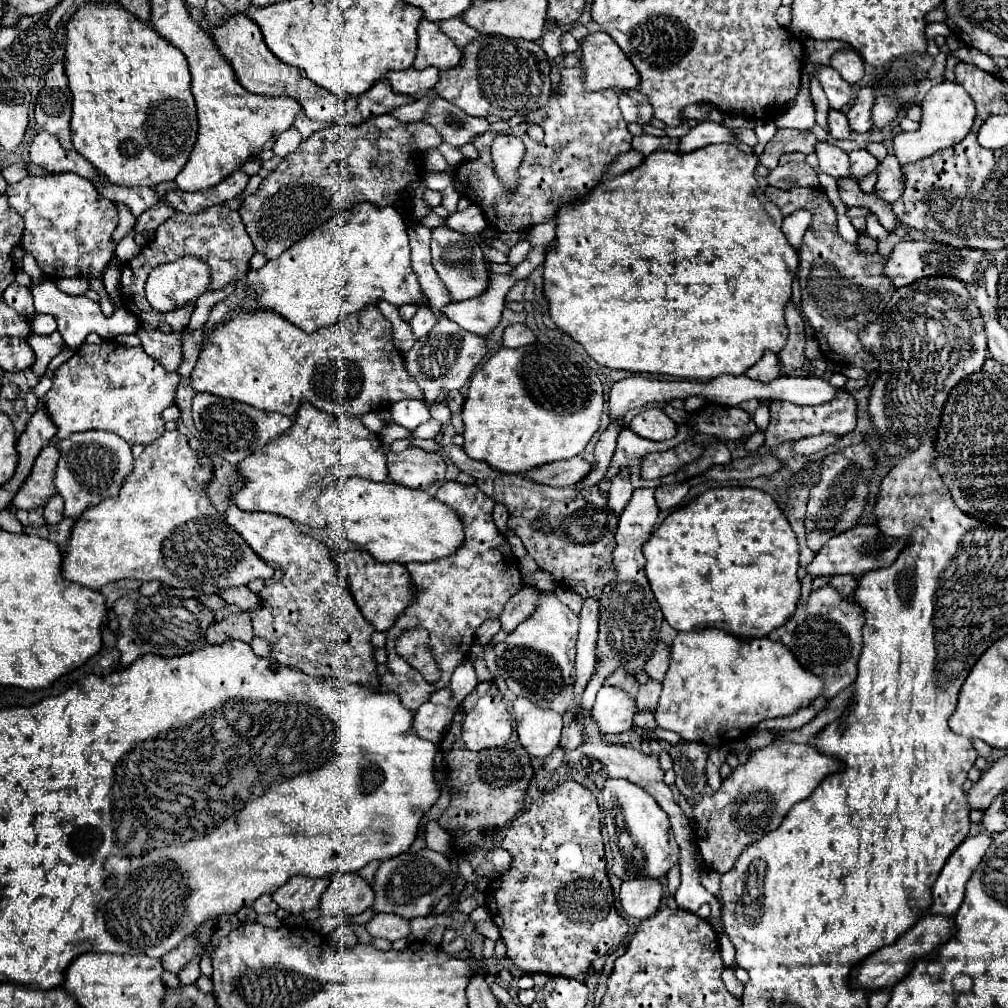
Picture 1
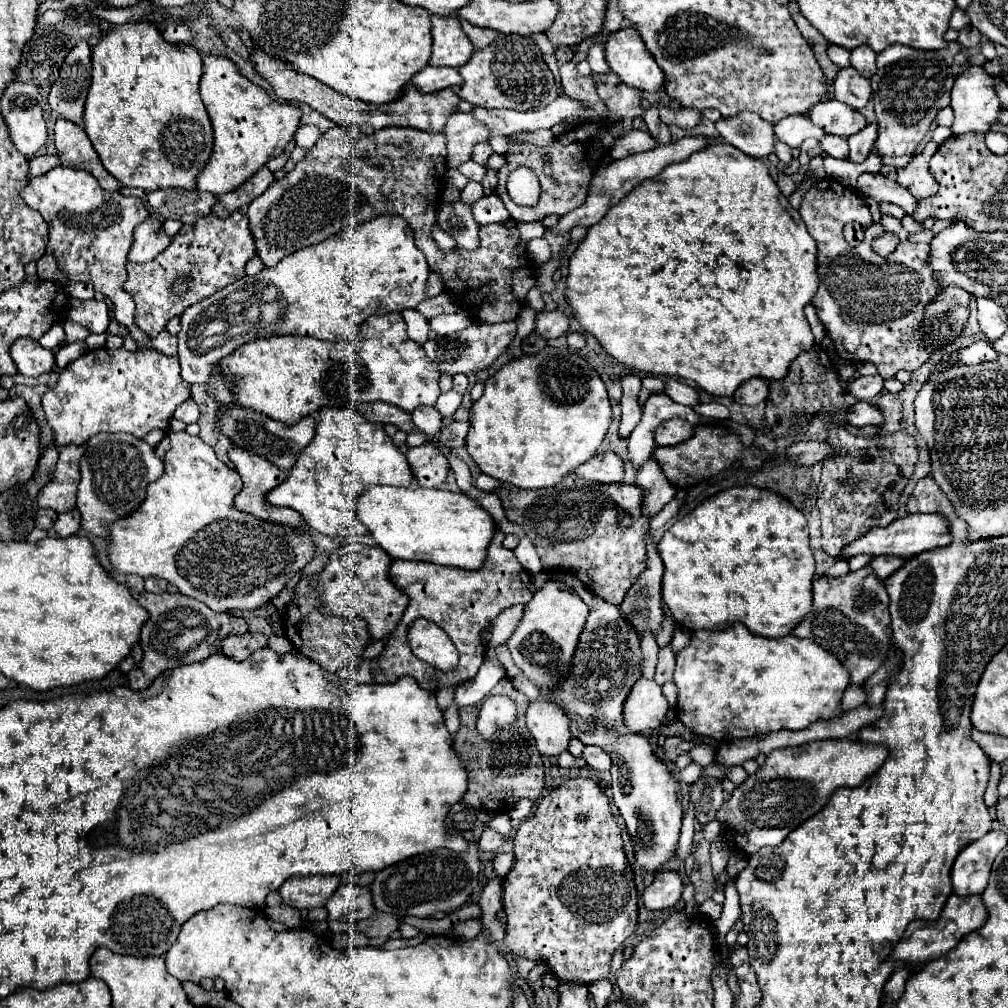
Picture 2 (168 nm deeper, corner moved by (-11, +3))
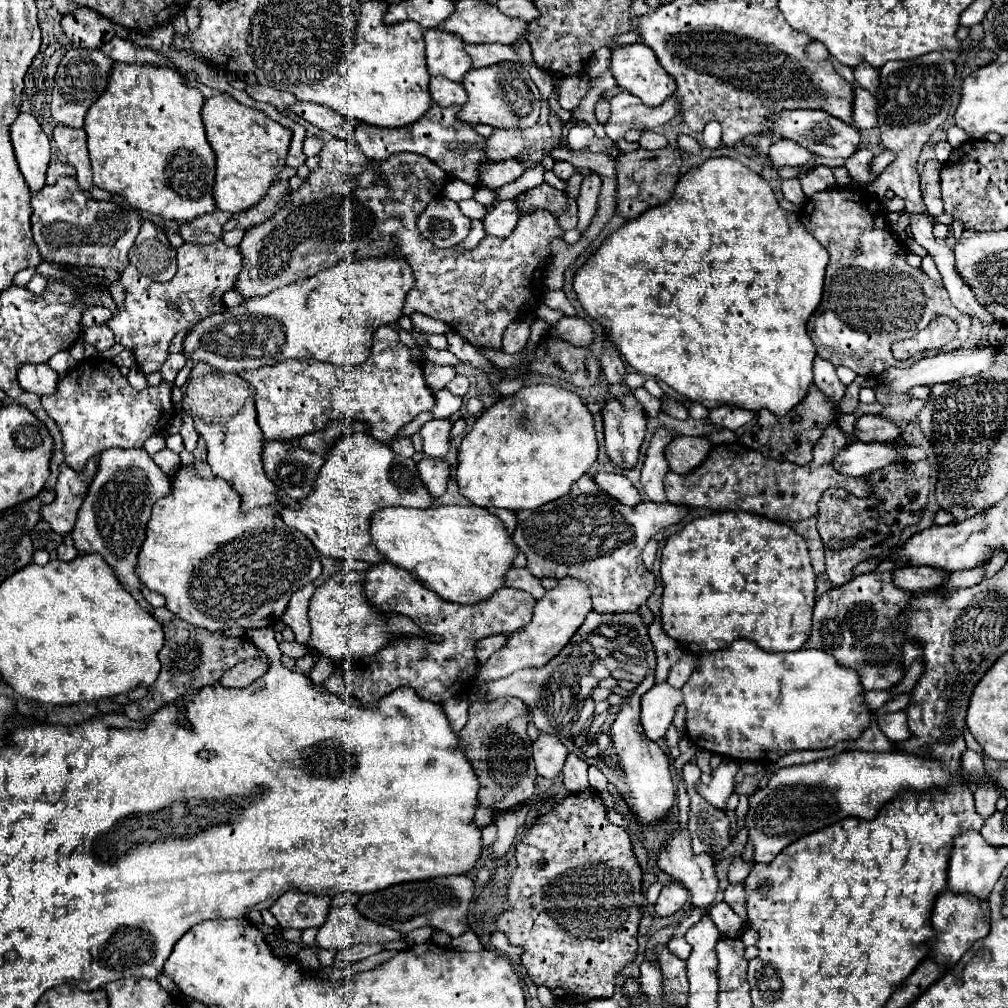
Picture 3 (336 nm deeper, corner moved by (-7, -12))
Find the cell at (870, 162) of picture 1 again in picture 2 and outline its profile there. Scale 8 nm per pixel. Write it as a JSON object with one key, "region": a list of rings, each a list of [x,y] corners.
{"region":[[[897,44],[889,46],[877,56],[877,72],[871,76],[871,86],[873,86],[873,102],[875,102],[879,134],[873,148],[881,156],[883,164],[889,164],[893,168],[901,168],[909,164],[915,148],[925,138],[925,132],[935,120],[937,110],[941,110],[943,106],[949,106],[949,92],[955,80],[953,74],[947,70],[951,66],[949,60],[951,60],[951,54],[947,50],[915,50],[915,48],[897,46]]]}

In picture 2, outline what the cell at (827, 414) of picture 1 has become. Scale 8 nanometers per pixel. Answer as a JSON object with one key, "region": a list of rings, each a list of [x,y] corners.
{"region":[[[857,402],[855,406],[849,408],[847,424],[855,426],[855,428],[861,428],[861,426],[881,426],[883,424],[883,416],[881,416],[877,406],[873,406],[869,402]]]}

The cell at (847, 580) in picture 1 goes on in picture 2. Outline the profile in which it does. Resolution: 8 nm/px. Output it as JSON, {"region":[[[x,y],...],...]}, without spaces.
{"region":[[[873,556],[873,560],[869,562],[869,568],[879,580],[885,580],[887,576],[891,576],[891,572],[901,568],[903,564],[905,560],[899,560],[897,556]]]}

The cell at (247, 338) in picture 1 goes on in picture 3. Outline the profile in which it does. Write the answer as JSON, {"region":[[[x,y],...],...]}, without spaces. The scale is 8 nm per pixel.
{"region":[[[381,327],[373,335],[373,349],[369,359],[359,367],[337,367],[331,363],[321,363],[315,359],[293,359],[287,363],[279,363],[275,367],[261,367],[255,371],[241,373],[245,381],[255,387],[255,409],[257,409],[257,423],[263,431],[265,441],[293,441],[307,433],[323,431],[329,421],[361,421],[369,425],[369,433],[383,441],[391,443],[399,429],[413,421],[415,415],[423,411],[431,411],[435,399],[431,389],[423,379],[421,361],[411,355],[411,349],[401,343],[399,335],[391,327]]]}

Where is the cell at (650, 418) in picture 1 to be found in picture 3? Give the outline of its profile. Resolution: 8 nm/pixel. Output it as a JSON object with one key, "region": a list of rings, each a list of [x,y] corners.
{"region":[[[675,437],[667,447],[667,461],[673,473],[687,475],[697,469],[713,449],[713,443],[707,437]]]}

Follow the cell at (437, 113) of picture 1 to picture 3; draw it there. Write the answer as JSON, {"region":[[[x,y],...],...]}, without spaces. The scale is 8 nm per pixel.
{"region":[[[619,93],[610,100],[611,117],[605,125],[607,137],[611,137],[613,143],[625,137],[629,129],[647,131],[655,129],[659,125],[665,125],[675,115],[681,115],[681,99],[671,95],[665,103],[659,107],[647,107],[639,97],[631,93]]]}

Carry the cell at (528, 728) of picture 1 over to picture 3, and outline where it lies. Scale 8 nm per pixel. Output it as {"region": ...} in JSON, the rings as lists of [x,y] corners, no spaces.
{"region":[[[539,735],[539,739],[533,743],[533,761],[537,773],[541,777],[555,779],[563,769],[567,753],[567,747],[555,735]]]}

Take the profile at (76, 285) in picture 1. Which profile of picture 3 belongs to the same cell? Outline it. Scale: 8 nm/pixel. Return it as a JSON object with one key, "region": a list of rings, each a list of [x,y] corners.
{"region":[[[91,306],[91,309],[85,311],[83,315],[83,325],[85,327],[95,327],[95,325],[103,325],[111,319],[112,313],[103,306]]]}

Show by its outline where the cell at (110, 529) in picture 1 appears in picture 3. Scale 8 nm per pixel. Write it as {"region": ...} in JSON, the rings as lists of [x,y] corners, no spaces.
{"region":[[[181,467],[175,475],[173,475],[173,493],[159,499],[153,507],[153,515],[149,519],[149,527],[147,527],[147,539],[141,547],[141,553],[139,553],[139,563],[137,563],[137,573],[139,573],[139,579],[155,593],[163,595],[165,597],[165,603],[167,603],[167,609],[173,611],[175,615],[179,615],[183,621],[195,625],[195,627],[203,627],[207,631],[227,631],[231,627],[241,627],[241,629],[259,629],[259,627],[271,627],[275,625],[277,621],[281,621],[281,615],[285,613],[287,605],[289,605],[289,599],[291,595],[301,589],[303,585],[309,585],[313,583],[323,567],[319,563],[319,553],[317,549],[313,547],[313,543],[309,543],[307,537],[303,537],[299,531],[295,529],[289,529],[283,521],[281,521],[281,515],[279,515],[279,509],[281,507],[299,507],[299,503],[271,503],[267,507],[259,507],[259,509],[253,509],[249,513],[243,513],[241,511],[241,495],[233,489],[231,483],[227,483],[225,479],[221,477],[213,477],[213,479],[201,479],[199,475],[195,475],[195,469],[185,469]]]}

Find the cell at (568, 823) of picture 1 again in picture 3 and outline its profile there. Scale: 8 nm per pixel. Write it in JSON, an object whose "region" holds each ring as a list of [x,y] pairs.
{"region":[[[585,789],[585,791],[579,791],[579,793],[571,793],[563,801],[559,801],[549,813],[541,815],[537,819],[537,823],[533,827],[529,827],[529,831],[525,831],[521,843],[517,845],[515,857],[517,857],[517,869],[515,869],[513,877],[509,879],[509,883],[507,883],[507,889],[509,889],[507,899],[511,903],[511,909],[497,917],[497,929],[501,933],[505,933],[507,939],[513,945],[519,945],[519,947],[525,949],[525,953],[521,955],[521,961],[527,967],[527,973],[529,973],[531,981],[535,985],[549,987],[553,993],[557,991],[555,993],[557,1001],[563,1001],[563,1003],[577,1003],[579,1005],[579,1003],[587,1003],[591,999],[613,997],[615,977],[629,963],[633,963],[635,955],[637,955],[637,927],[639,927],[639,919],[641,919],[641,909],[645,905],[645,897],[641,893],[641,867],[639,867],[639,861],[637,861],[637,857],[635,857],[635,853],[631,849],[631,839],[621,827],[609,823],[607,807],[603,805],[599,791]]]}

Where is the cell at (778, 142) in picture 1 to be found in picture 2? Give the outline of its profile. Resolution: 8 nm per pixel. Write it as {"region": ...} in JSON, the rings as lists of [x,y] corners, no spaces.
{"region":[[[825,134],[825,136],[821,138],[821,148],[825,150],[825,154],[829,154],[829,156],[833,156],[833,158],[847,158],[847,156],[849,156],[847,140],[845,140],[845,138],[839,138],[839,136]]]}

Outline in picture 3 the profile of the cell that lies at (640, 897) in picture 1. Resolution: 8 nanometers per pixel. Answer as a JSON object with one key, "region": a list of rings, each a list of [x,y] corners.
{"region":[[[669,883],[663,887],[655,911],[659,917],[669,917],[673,913],[677,913],[689,899],[689,891],[681,885],[681,883]]]}

